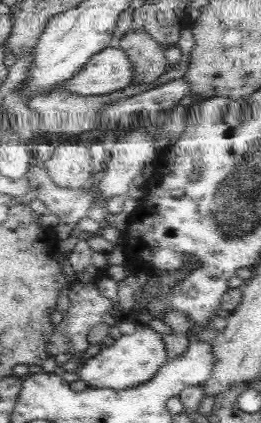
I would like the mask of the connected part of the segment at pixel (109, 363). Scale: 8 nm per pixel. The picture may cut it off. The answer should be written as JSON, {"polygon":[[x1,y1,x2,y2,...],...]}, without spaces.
{"polygon":[[137,323,133,333,121,335,113,345,99,351,88,361,80,372,81,380,89,387,122,391,151,380,151,377,159,372,159,368,167,364,168,359,163,333,149,325]]}

